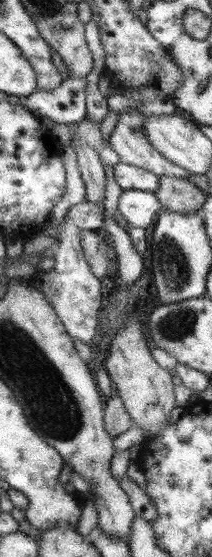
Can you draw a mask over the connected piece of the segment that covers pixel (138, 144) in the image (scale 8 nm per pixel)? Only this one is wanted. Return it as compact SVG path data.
M139 110L119 113L119 121L109 137L109 147L116 151L119 161L127 165L146 169L161 176L189 177L189 172L165 159L147 141L142 130L145 115Z

